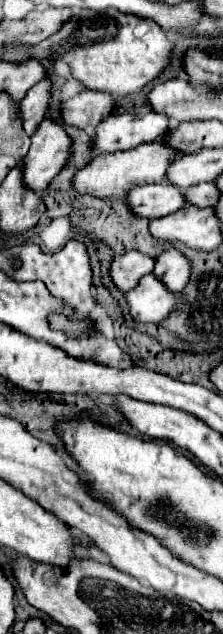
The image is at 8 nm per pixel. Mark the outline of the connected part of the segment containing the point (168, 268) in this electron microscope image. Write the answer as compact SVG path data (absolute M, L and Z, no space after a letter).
M168 250L156 258L152 274L166 284L168 292L180 292L190 278L190 264L178 250Z

